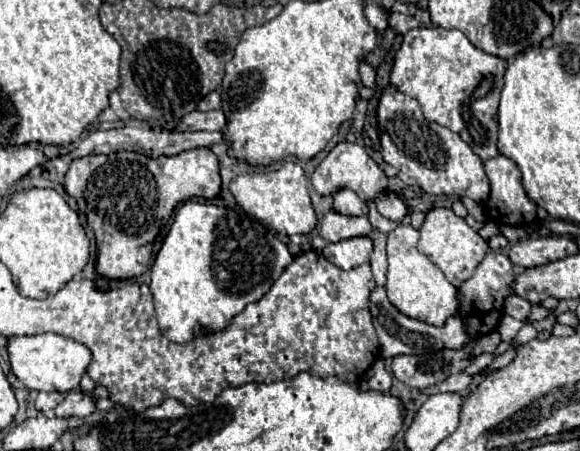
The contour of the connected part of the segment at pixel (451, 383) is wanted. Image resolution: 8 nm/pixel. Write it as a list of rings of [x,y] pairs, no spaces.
[[[451,374],[449,378],[445,378],[443,382],[439,382],[437,386],[429,386],[425,390],[421,390],[423,394],[439,394],[439,392],[461,392],[467,390],[473,384],[473,378],[467,374]]]

